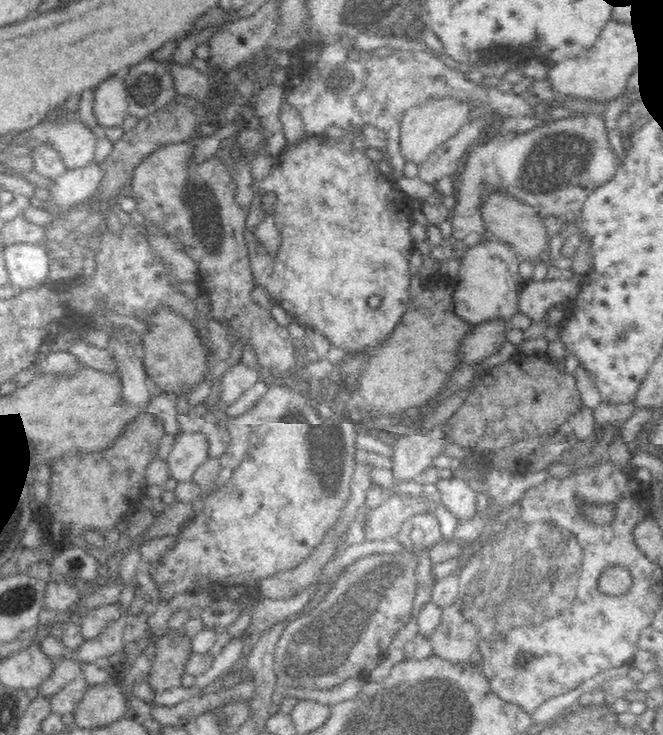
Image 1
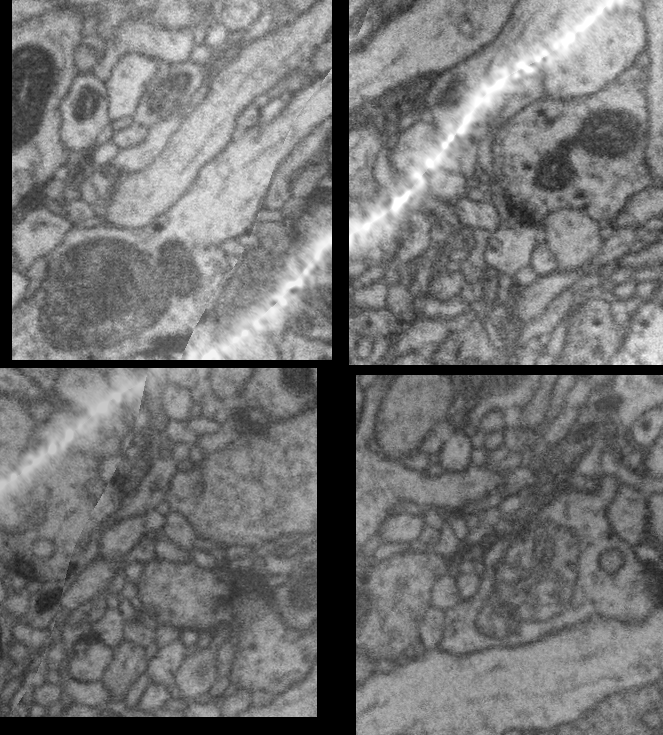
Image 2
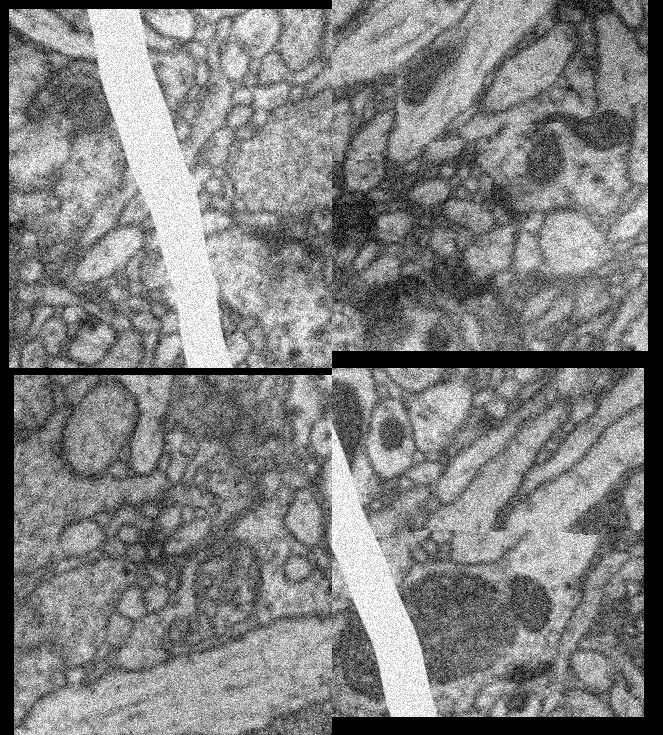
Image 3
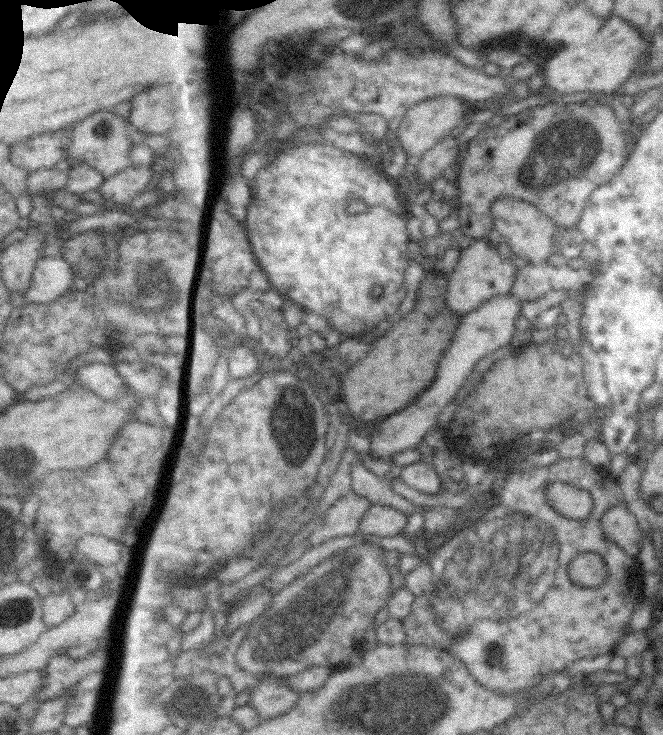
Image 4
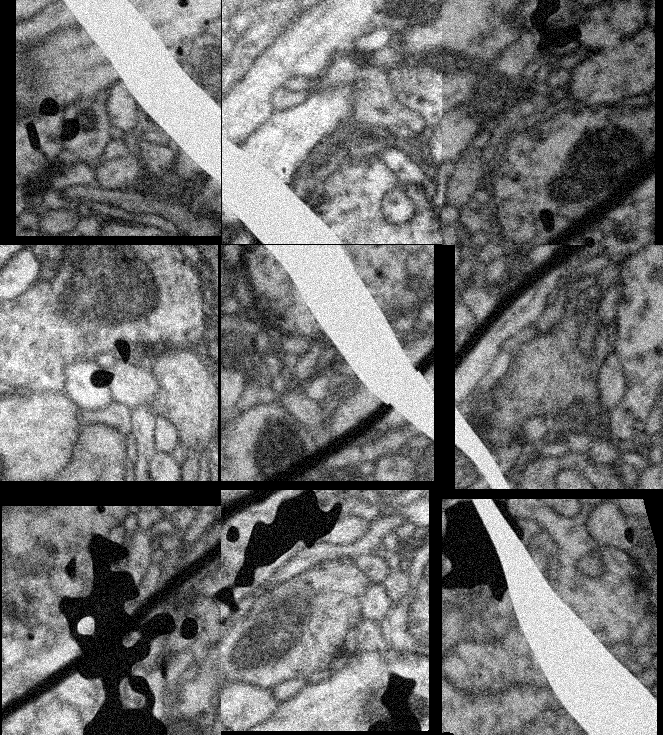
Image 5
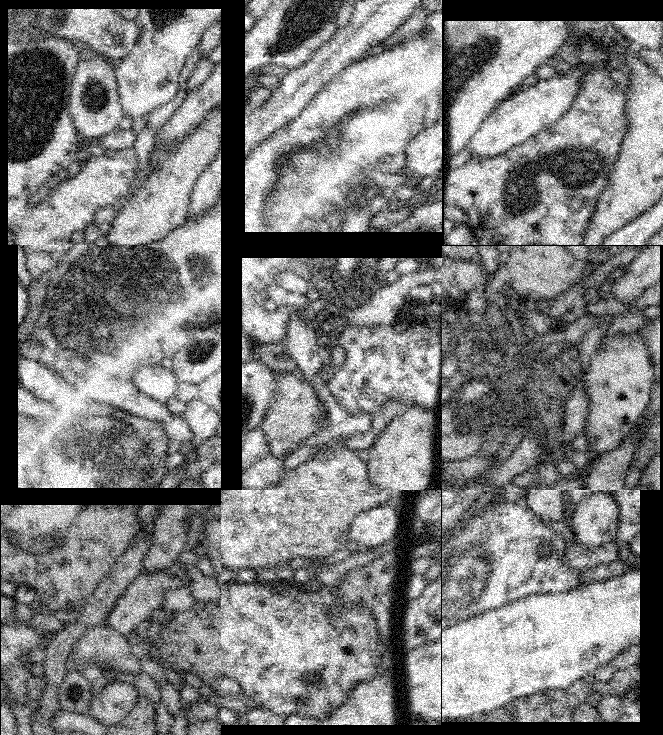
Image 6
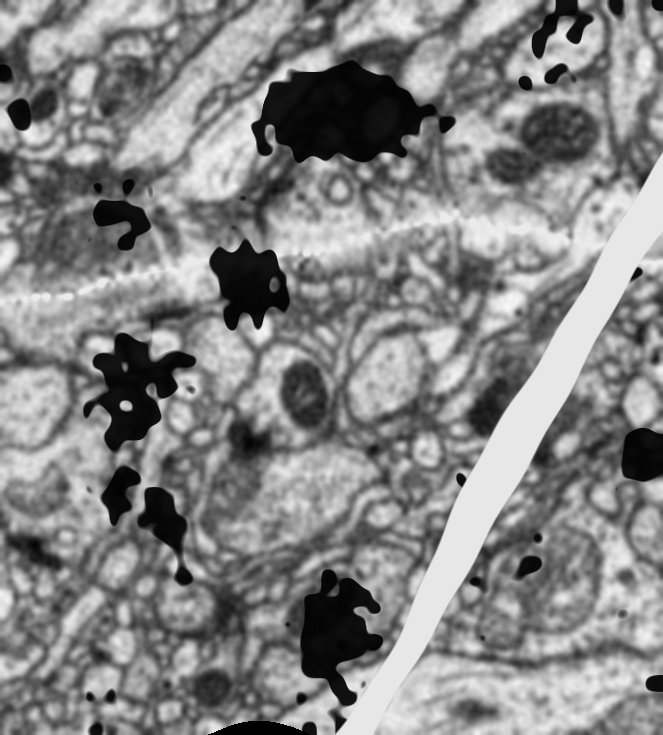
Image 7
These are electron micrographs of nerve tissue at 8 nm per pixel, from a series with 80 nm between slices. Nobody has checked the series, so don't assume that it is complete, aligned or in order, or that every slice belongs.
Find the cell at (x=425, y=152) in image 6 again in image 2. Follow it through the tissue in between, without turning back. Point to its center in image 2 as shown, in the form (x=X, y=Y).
(x=416, y=148)

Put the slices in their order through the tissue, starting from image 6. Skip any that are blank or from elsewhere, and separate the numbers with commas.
6, 3, 2, 7, 5, 4, 1

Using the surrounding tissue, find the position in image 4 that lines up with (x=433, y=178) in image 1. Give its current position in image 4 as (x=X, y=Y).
(x=438, y=170)

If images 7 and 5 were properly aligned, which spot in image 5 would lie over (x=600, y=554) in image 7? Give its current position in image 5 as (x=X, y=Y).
(x=551, y=543)

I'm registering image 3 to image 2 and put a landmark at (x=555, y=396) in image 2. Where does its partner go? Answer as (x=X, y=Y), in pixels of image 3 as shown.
(x=239, y=405)

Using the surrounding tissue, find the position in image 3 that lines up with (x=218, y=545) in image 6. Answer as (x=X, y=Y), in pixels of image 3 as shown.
(x=248, y=169)

